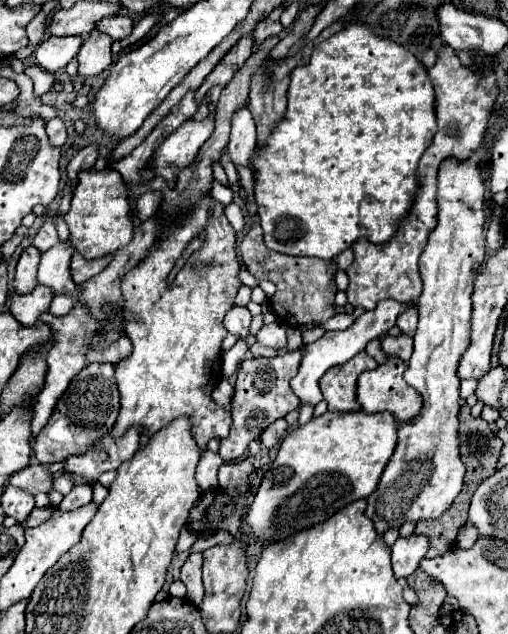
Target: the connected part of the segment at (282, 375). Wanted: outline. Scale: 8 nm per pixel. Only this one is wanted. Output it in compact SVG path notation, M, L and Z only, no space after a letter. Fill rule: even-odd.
M284 352L276 358L246 358L238 368L238 380L232 398L232 428L228 438L220 442L220 456L224 460L240 458L252 440L258 440L264 428L278 418L300 406L300 400L290 388L290 378L296 374L302 360L302 352Z

